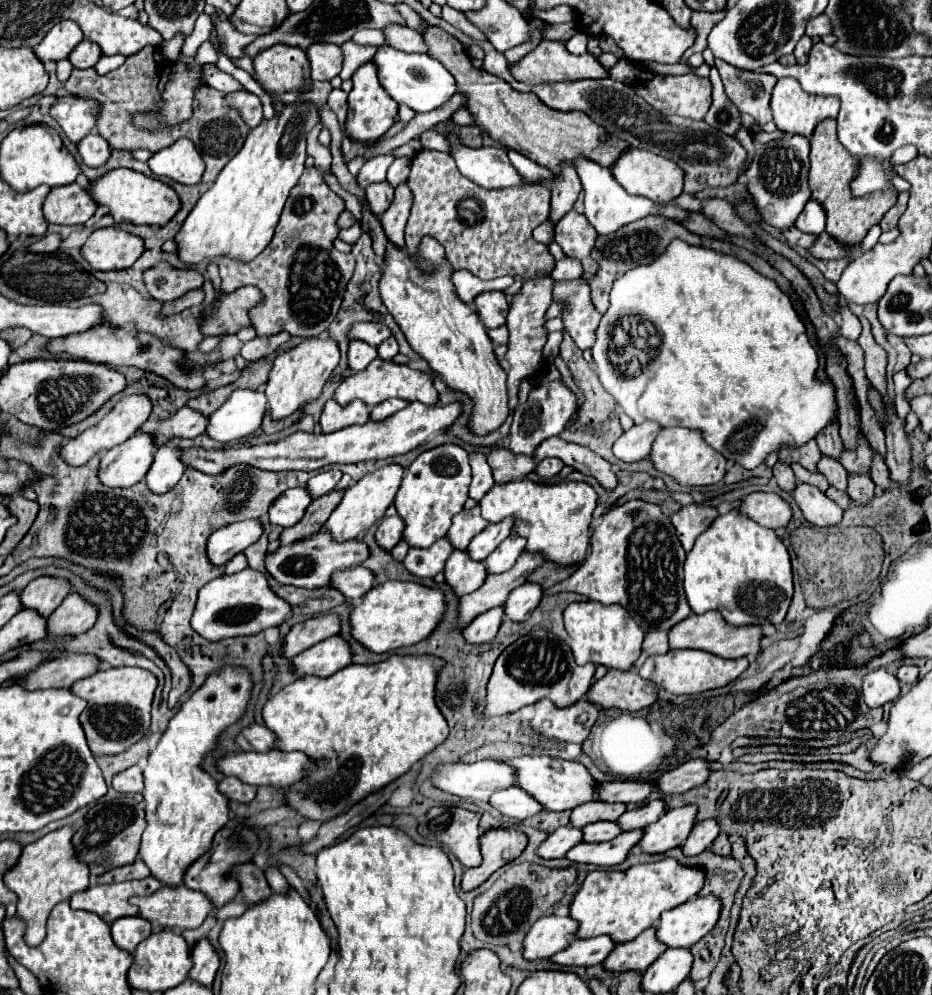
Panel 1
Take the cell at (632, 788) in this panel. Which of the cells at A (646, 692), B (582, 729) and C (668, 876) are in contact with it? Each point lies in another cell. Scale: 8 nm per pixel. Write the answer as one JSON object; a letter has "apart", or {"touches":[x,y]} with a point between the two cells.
{"A":"apart","B":"apart","C":"apart"}

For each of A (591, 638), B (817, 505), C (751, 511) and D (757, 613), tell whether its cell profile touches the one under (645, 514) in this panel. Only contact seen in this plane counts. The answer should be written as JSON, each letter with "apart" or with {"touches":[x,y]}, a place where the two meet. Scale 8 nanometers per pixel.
{"A":{"touches":[623,609]},"B":"apart","C":"apart","D":{"touches":[683,586]}}

